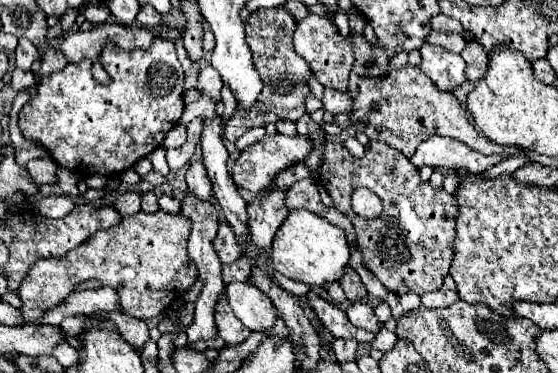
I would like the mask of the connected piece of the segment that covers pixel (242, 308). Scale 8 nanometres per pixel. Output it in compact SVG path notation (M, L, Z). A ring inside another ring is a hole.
M231 282L225 286L227 302L233 310L233 314L241 320L243 326L249 330L271 330L277 312L271 304L271 300L249 282Z

